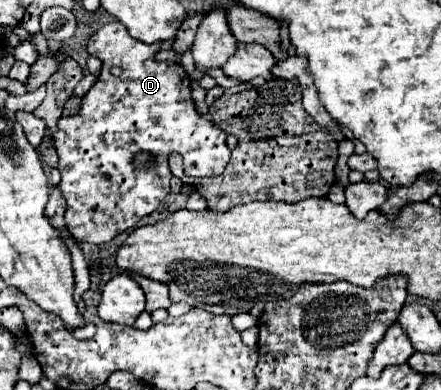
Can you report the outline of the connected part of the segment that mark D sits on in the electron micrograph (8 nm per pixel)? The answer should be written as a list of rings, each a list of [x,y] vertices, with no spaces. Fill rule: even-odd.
[[[112,21],[112,23],[108,23],[108,25],[102,25],[102,27],[88,39],[88,53],[92,53],[94,57],[98,57],[98,59],[104,63],[104,65],[102,65],[102,73],[98,75],[98,79],[96,79],[96,83],[92,85],[92,89],[84,95],[78,113],[76,113],[76,115],[70,115],[70,117],[62,117],[62,119],[58,121],[58,129],[50,135],[50,139],[52,139],[52,143],[54,143],[54,149],[56,149],[56,153],[58,153],[58,159],[60,159],[58,171],[60,171],[62,179],[60,179],[58,189],[60,189],[62,197],[66,199],[66,207],[68,207],[68,211],[66,211],[66,227],[68,227],[68,231],[72,233],[72,237],[74,237],[78,243],[82,243],[82,241],[94,243],[94,245],[108,243],[108,241],[112,241],[116,235],[124,233],[126,229],[132,229],[142,217],[154,213],[154,211],[158,209],[158,205],[164,201],[164,197],[170,193],[170,179],[172,179],[172,173],[170,173],[170,167],[168,167],[168,155],[170,155],[170,153],[180,153],[180,155],[182,155],[184,171],[187,176],[191,177],[214,177],[214,175],[220,175],[220,173],[224,171],[224,167],[228,165],[228,161],[230,161],[230,149],[228,149],[228,145],[226,145],[226,133],[220,131],[220,127],[216,127],[212,121],[202,119],[202,117],[196,113],[196,109],[194,109],[194,101],[192,101],[192,95],[190,95],[190,85],[192,85],[190,75],[188,75],[188,73],[184,71],[184,67],[182,67],[180,63],[176,63],[176,61],[168,61],[168,63],[156,61],[154,57],[156,57],[158,51],[160,51],[160,43],[154,43],[154,45],[140,43],[138,39],[134,39],[134,37],[128,35],[128,29],[126,29],[120,21]],[[112,67],[120,67],[122,73],[120,73],[120,75],[112,75],[112,73],[110,73]],[[138,153],[148,153],[148,155],[152,155],[152,157],[154,157],[154,163],[152,163],[150,167],[134,165],[134,157],[136,157]]]

